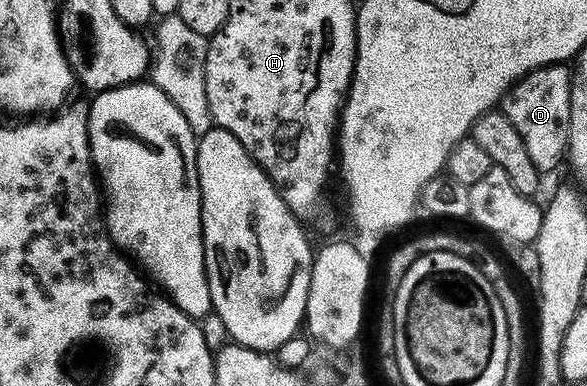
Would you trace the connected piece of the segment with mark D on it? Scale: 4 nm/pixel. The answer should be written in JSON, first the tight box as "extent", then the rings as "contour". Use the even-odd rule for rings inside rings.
{"extent":[501,63,571,173],"contour":[[[551,63],[548,67],[533,69],[522,79],[516,81],[501,100],[503,116],[517,129],[523,142],[525,153],[529,153],[529,161],[541,173],[551,171],[559,162],[564,162],[569,137],[569,93],[571,92],[571,67],[567,63]]]}

